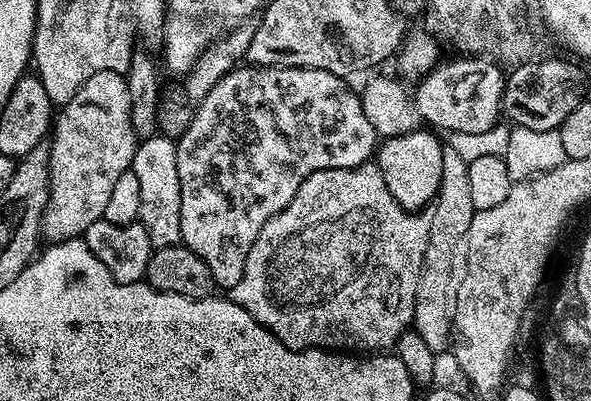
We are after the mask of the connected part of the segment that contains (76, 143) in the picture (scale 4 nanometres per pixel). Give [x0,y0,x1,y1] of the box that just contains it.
[42,71,137,242]

